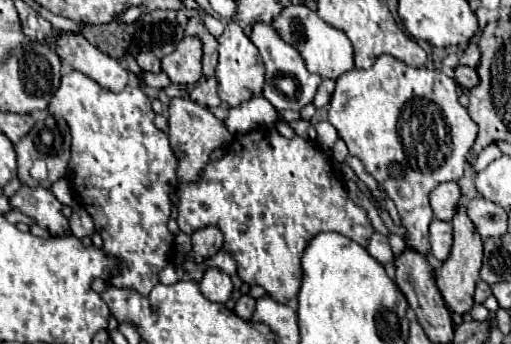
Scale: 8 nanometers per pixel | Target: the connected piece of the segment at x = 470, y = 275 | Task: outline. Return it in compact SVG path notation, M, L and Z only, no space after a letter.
M459 203L451 225L453 225L453 249L451 249L449 259L443 263L443 267L435 269L435 283L437 283L439 291L441 291L447 307L453 313L465 315L465 313L469 313L469 309L473 305L473 291L475 291L475 285L479 281L479 269L481 269L481 257L483 257L483 241L481 241L479 231L475 231L475 225L471 223L471 219L467 219L467 211L465 211L463 203Z

